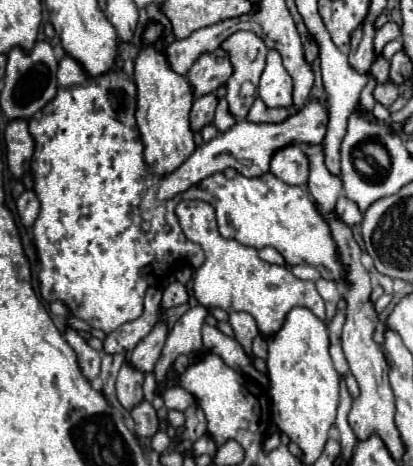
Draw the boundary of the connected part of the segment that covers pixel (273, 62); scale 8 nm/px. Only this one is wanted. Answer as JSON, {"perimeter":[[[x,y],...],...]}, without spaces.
{"perimeter":[[[268,50],[268,60],[258,90],[266,106],[292,110],[292,78],[284,70],[282,58],[276,50]]]}

